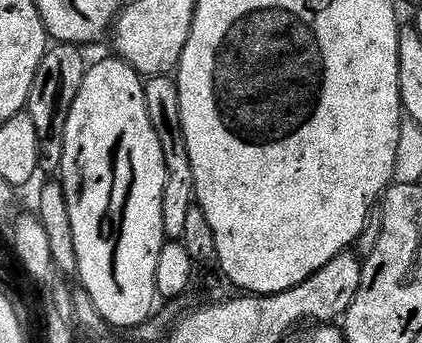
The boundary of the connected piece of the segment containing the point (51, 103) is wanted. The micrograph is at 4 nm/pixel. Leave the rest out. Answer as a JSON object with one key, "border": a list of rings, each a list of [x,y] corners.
{"border":[[[56,43],[49,48],[48,54],[38,67],[38,75],[34,75],[34,83],[30,87],[26,112],[34,119],[34,127],[38,127],[40,140],[40,169],[55,170],[58,158],[64,150],[64,128],[70,107],[74,107],[74,99],[78,99],[78,91],[82,87],[82,79],[86,72],[86,60],[75,45]]]}

